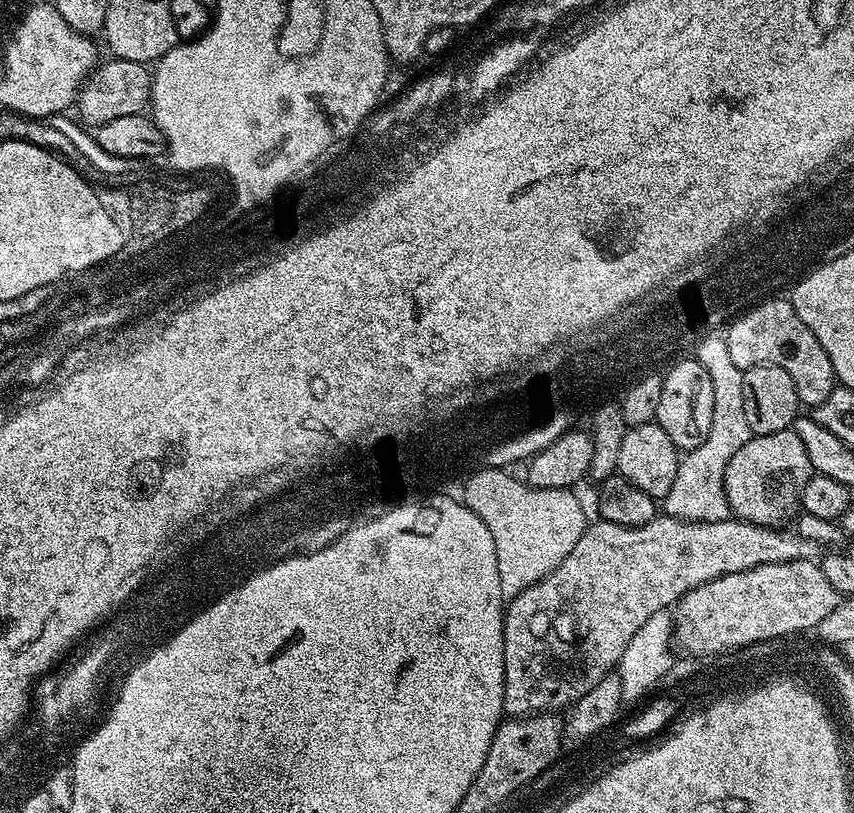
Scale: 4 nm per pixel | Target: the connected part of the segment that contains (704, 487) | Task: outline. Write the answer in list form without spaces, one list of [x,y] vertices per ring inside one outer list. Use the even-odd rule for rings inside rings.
[[[709,334],[699,341],[694,348],[694,359],[700,363],[702,370],[710,374],[710,386],[714,386],[714,422],[710,422],[710,434],[706,434],[706,442],[702,446],[693,448],[683,453],[678,466],[678,478],[674,478],[674,486],[670,486],[670,494],[666,494],[662,501],[663,515],[672,516],[675,520],[682,520],[689,524],[713,524],[719,520],[729,519],[730,509],[727,500],[724,499],[724,468],[746,446],[746,442],[753,437],[750,430],[750,422],[746,422],[746,410],[742,403],[742,378],[744,369],[734,366],[730,359],[728,347],[724,336]]]

